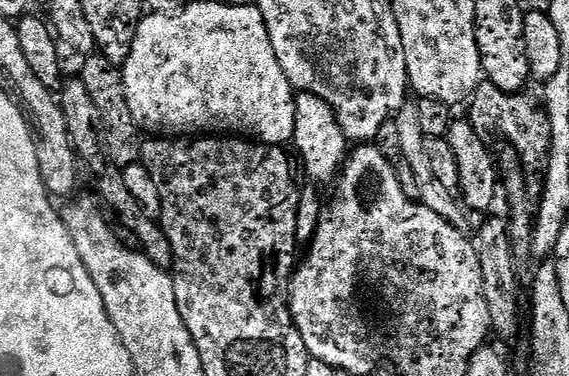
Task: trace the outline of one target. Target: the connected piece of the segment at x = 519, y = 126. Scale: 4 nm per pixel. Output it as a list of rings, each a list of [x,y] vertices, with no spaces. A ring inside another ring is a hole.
[[[482,83],[470,98],[470,121],[485,134],[497,133],[498,136],[505,137],[530,168],[540,171],[545,168],[548,153],[552,150],[552,124],[548,118],[547,108],[526,94],[524,91],[507,93],[496,85]]]

